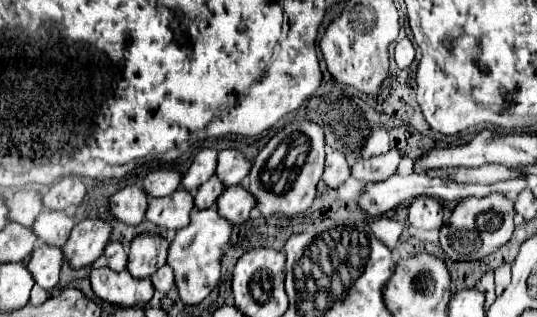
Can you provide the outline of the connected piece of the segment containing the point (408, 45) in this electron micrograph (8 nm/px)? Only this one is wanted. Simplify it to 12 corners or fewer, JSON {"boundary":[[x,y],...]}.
{"boundary":[[402,38],[394,50],[398,68],[414,62],[416,50],[408,38]]}

